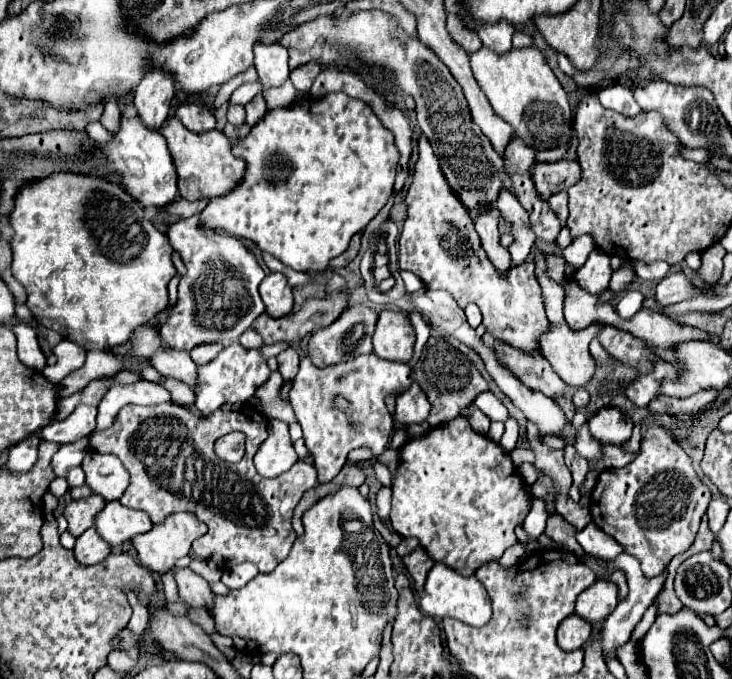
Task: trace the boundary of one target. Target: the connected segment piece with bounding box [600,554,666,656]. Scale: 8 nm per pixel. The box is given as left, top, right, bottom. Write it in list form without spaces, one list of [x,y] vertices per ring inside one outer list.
[[[620,554],[620,556],[616,556],[614,560],[602,560],[600,566],[604,568],[606,574],[612,574],[612,572],[616,572],[616,570],[622,570],[622,572],[626,574],[628,588],[630,588],[628,598],[622,600],[622,602],[616,606],[616,610],[602,622],[602,650],[608,652],[608,654],[612,654],[612,656],[616,656],[616,648],[622,646],[622,644],[626,644],[626,642],[630,640],[632,630],[634,630],[636,624],[642,620],[642,616],[644,616],[644,612],[648,610],[650,602],[652,602],[652,600],[656,598],[656,594],[662,590],[664,580],[666,580],[666,574],[654,576],[654,578],[646,578],[646,576],[642,574],[642,570],[640,570],[640,562],[638,562],[634,556],[630,556],[630,554]]]

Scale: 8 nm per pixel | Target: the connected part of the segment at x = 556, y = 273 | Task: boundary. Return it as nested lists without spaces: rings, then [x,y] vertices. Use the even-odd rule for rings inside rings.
[[[546,256],[546,264],[548,264],[548,276],[562,286],[562,280],[564,280],[564,260],[562,260],[562,256]]]

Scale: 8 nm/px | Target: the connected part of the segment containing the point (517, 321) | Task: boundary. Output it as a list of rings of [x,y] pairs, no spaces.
[[[420,138],[418,162],[414,166],[414,178],[406,196],[408,218],[398,238],[398,264],[400,270],[414,272],[428,290],[446,290],[454,296],[460,308],[474,302],[482,312],[482,324],[494,338],[532,352],[538,344],[538,334],[546,330],[546,314],[542,306],[542,290],[534,278],[534,262],[524,262],[518,268],[510,268],[510,274],[502,278],[490,260],[486,258],[480,238],[474,230],[474,222],[458,198],[450,194],[446,178],[438,170],[430,142]]]

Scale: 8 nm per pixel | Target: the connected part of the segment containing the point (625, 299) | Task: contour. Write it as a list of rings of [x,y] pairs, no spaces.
[[[628,288],[628,290],[624,290],[624,292],[622,292],[622,296],[618,298],[618,302],[616,302],[614,310],[616,310],[616,314],[618,314],[620,318],[630,320],[630,318],[640,310],[642,300],[644,300],[644,296],[642,296],[638,290]]]

